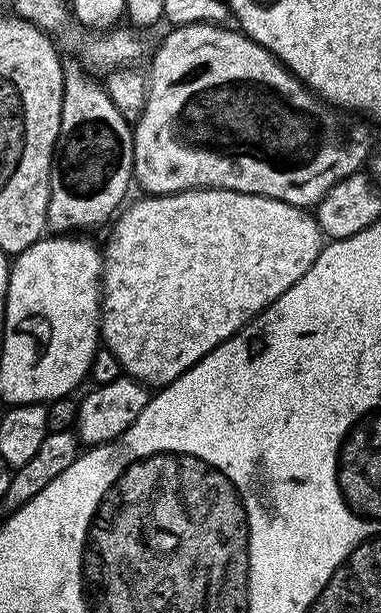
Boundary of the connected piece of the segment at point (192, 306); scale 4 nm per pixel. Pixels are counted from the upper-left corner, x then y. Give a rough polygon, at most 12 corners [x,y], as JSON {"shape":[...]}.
{"shape":[[141,198],[103,247],[100,342],[160,389],[319,257],[308,210]]}

